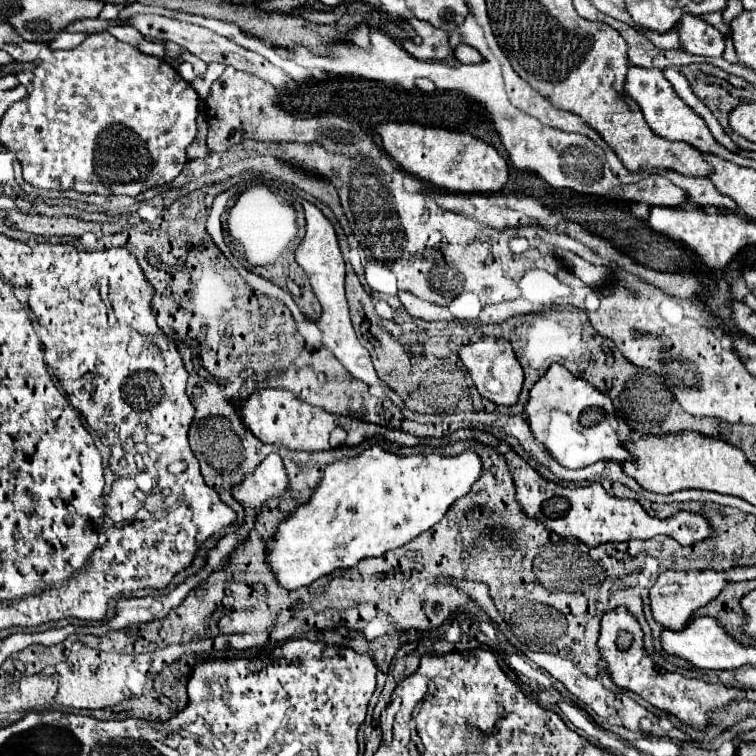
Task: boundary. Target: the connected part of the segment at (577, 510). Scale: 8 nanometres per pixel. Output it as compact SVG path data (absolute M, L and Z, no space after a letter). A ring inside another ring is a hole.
M515 451L503 455L507 459L507 467L511 471L517 501L529 519L537 519L549 531L557 531L561 537L575 537L587 547L597 547L607 541L627 541L627 539L651 539L656 535L668 535L677 539L681 545L693 545L709 537L709 523L699 513L681 511L671 519L659 520L649 517L647 511L633 499L617 499L609 497L599 483L589 487L561 487L553 481L543 479L525 459L521 459Z

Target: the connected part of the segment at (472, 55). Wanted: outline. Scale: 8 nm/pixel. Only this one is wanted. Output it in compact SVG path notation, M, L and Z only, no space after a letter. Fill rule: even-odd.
M457 45L455 49L453 49L453 55L461 61L461 63L477 63L477 61L481 61L481 55L479 55L479 51L475 49L475 47L471 47L471 45Z

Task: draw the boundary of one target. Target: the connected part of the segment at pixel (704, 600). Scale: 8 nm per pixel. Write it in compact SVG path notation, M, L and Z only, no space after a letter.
M737 567L737 569L731 569L733 577L731 577L731 571L723 571L723 573L717 573L717 571L699 571L699 573L695 573L695 571L663 571L659 575L657 583L651 587L651 593L649 593L653 619L657 623L661 623L665 629L681 631L689 623L691 613L695 609L707 605L711 599L715 599L721 593L721 589L725 587L727 581L753 579L753 575L749 571L747 571L747 575L743 575L743 569L751 571L751 567L741 567L741 569Z

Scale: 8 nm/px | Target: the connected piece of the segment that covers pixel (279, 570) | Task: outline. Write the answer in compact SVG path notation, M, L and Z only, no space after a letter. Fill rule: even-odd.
M379 445L365 449L355 459L331 463L309 503L301 505L287 521L279 525L279 533L269 543L267 561L285 589L299 589L311 585L315 579L335 571L357 565L365 557L381 557L389 549L409 543L419 533L439 523L453 501L463 497L471 485L481 477L481 459L473 451L455 457L443 455L413 455L399 457L387 453Z

